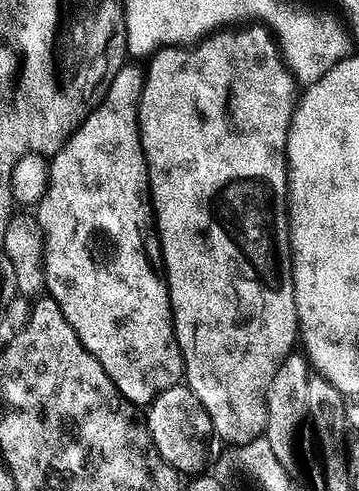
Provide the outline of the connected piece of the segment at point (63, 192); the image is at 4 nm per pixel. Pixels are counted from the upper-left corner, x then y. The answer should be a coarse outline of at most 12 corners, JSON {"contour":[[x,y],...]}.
{"contour":[[126,62],[49,160],[44,291],[134,402],[182,383]]}

